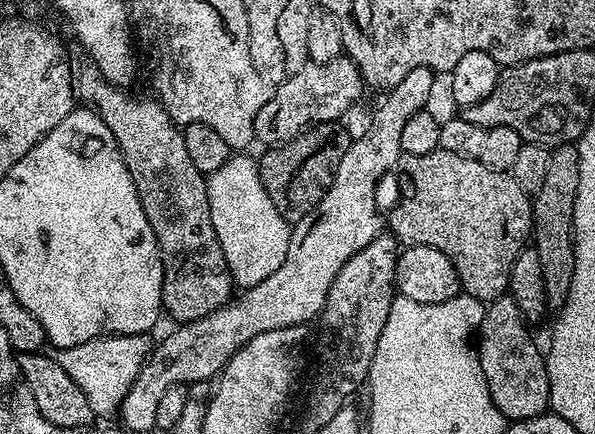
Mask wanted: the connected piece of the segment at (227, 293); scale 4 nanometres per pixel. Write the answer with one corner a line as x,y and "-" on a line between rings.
87,67
78,72
78,96
79,99
80,96
84,99
81,101
91,105
106,122
106,126
110,126
130,170
130,178
138,190
146,222
150,222
150,230
154,230
162,258
163,311
173,318
195,318
218,310
233,299
234,285
228,272
228,263
222,254
222,246
218,242
218,234
214,234
208,201
208,181
205,173
199,172
194,162
190,162
183,131
169,118
168,109
159,99
147,100
144,96
131,96
123,87
109,84
96,67

